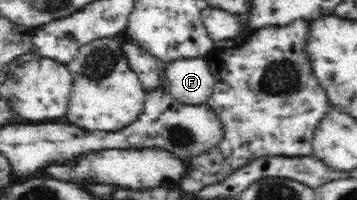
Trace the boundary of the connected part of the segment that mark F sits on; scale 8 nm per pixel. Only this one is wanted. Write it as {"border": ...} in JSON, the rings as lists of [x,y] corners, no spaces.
{"border":[[[181,59],[165,69],[165,89],[180,103],[207,103],[216,84],[213,63],[207,65],[205,59]]]}

